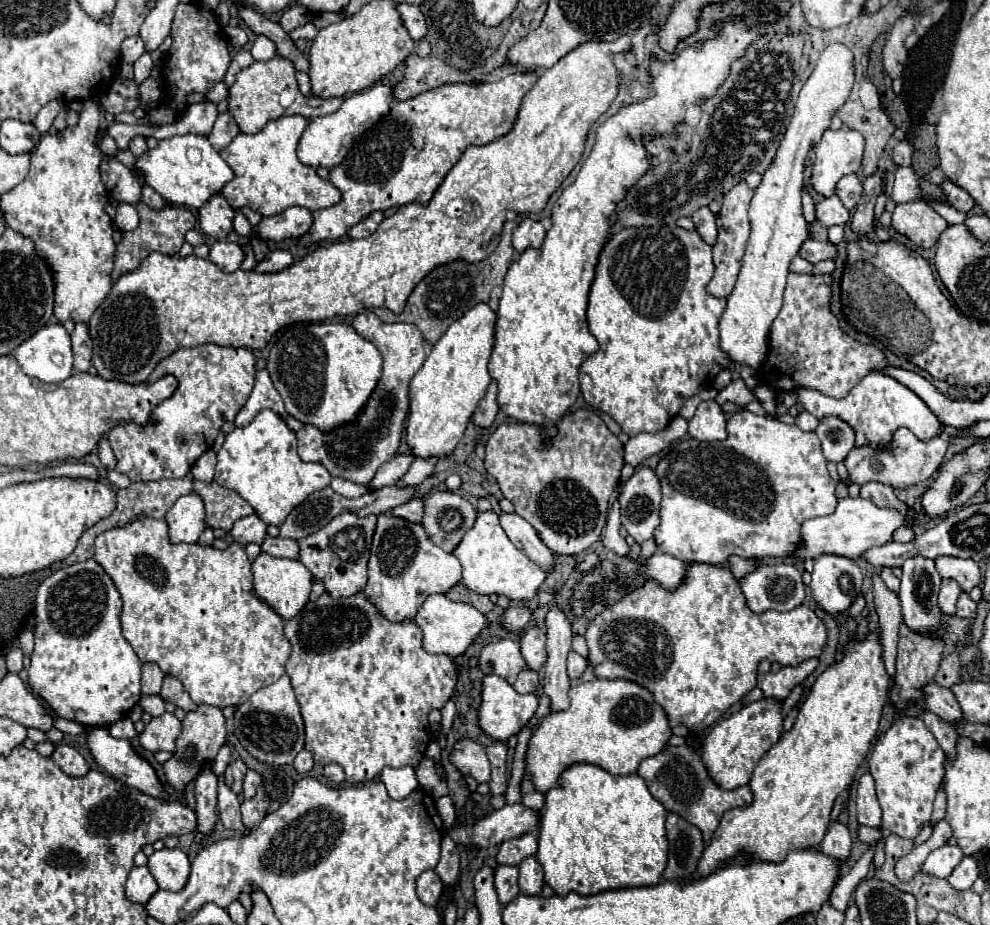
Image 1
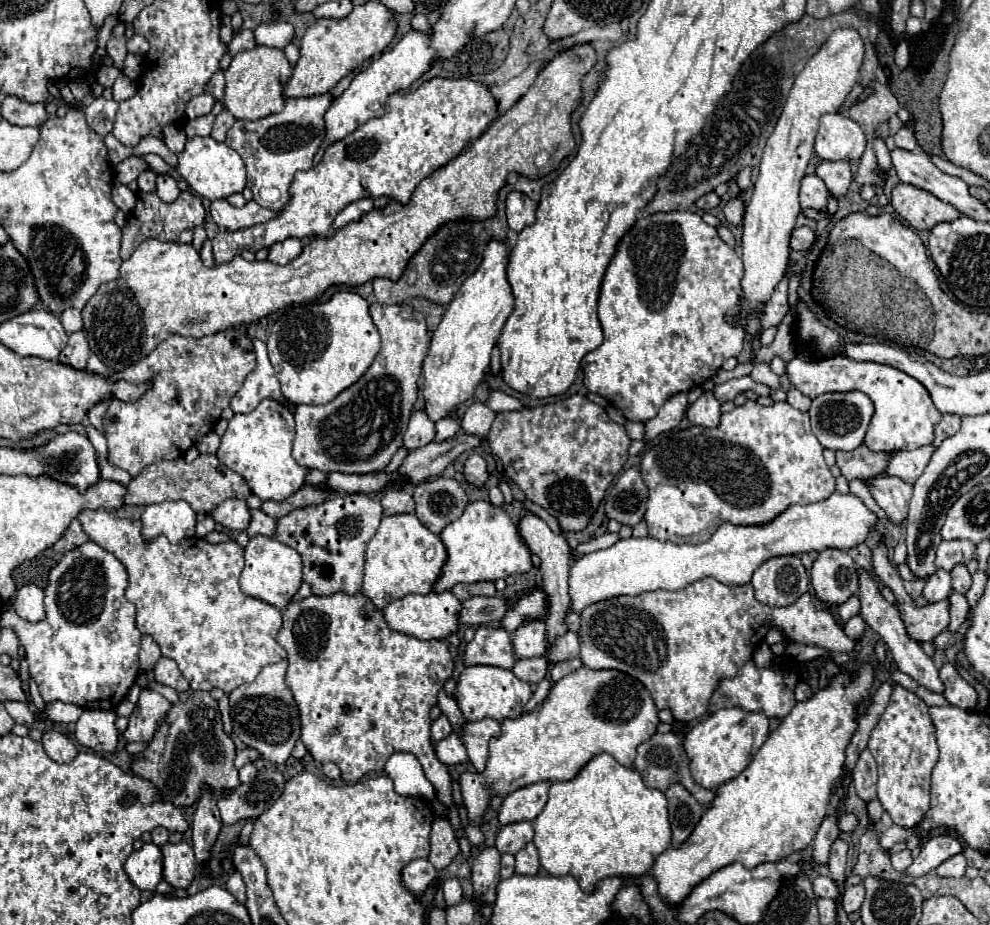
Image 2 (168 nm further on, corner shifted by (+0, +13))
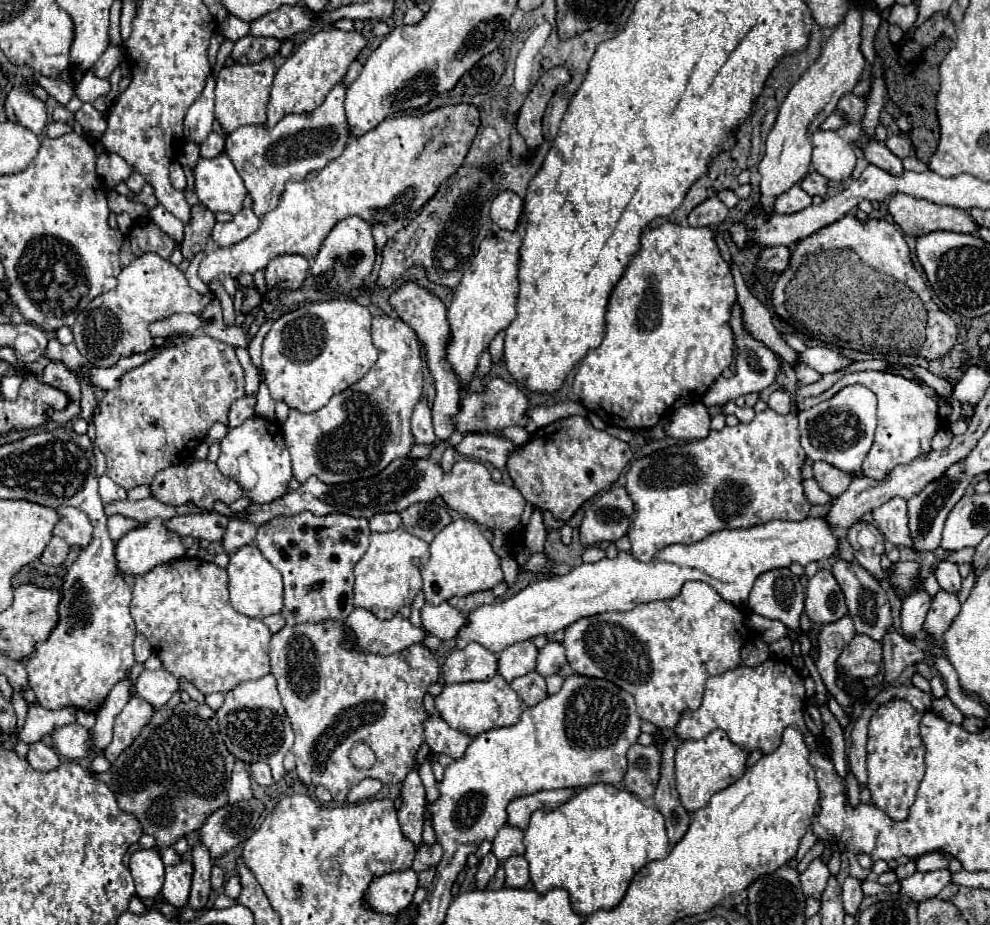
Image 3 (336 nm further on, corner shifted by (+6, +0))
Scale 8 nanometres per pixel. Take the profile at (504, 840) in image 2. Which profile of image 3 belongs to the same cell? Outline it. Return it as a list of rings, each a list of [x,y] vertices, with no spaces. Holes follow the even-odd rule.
[[[504,825],[498,835],[494,837],[492,841],[492,853],[496,855],[496,859],[500,863],[504,863],[508,857],[514,857],[514,855],[524,855],[524,833],[516,827],[510,827],[510,825]]]

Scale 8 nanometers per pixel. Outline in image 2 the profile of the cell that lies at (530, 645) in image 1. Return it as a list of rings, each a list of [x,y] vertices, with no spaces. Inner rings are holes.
[[[542,620],[528,622],[520,626],[512,634],[512,646],[514,646],[514,656],[516,658],[534,658],[534,656],[544,656],[548,650],[546,642],[546,624]]]

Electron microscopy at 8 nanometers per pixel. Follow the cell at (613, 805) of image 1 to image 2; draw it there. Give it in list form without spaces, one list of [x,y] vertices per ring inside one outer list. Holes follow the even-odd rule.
[[[610,754],[594,756],[574,780],[554,782],[548,792],[548,802],[534,824],[534,846],[540,854],[542,868],[552,876],[572,874],[584,892],[594,892],[594,886],[602,878],[628,876],[638,878],[646,874],[656,856],[662,854],[672,840],[666,796],[660,790],[650,790],[642,782],[642,776],[620,766]]]

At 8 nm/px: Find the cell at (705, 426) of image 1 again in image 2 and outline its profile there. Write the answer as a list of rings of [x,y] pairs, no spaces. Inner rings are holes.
[[[708,380],[702,384],[704,388],[704,394],[688,406],[686,410],[686,418],[692,422],[692,424],[698,424],[698,426],[704,426],[704,428],[716,428],[720,424],[720,402],[714,398],[712,394],[712,388],[714,388],[714,382]]]

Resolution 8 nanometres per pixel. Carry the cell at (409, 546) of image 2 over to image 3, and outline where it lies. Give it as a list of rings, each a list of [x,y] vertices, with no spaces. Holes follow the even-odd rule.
[[[404,527],[388,533],[372,533],[370,547],[364,557],[356,563],[354,575],[354,607],[372,611],[378,619],[390,619],[404,605],[412,605],[418,591],[422,589],[420,567],[414,561],[428,561],[428,543],[410,535]]]

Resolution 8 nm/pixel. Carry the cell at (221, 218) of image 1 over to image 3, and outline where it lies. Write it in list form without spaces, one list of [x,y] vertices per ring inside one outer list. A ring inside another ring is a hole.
[[[242,209],[240,213],[234,215],[232,221],[228,223],[216,223],[212,229],[212,239],[220,247],[230,247],[248,235],[252,235],[260,227],[260,219],[254,215],[252,209]]]

